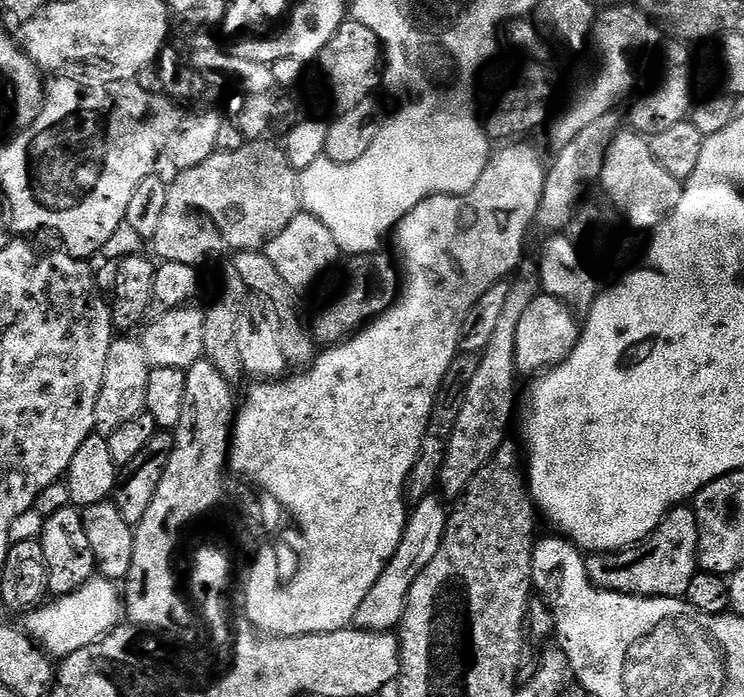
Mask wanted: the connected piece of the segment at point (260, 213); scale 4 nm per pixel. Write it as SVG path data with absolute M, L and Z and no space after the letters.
M270 140L249 141L228 152L218 150L206 162L181 169L176 176L169 183L165 213L158 232L150 241L150 248L160 255L161 261L200 266L203 260L220 256L223 252L235 254L263 249L299 215L302 208L297 169L290 166L283 147L270 143Z

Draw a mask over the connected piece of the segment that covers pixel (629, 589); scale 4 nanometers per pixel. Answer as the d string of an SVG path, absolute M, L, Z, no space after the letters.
M677 506L668 511L664 521L652 531L640 544L633 544L619 552L598 552L589 555L584 565L588 577L597 588L605 588L607 592L621 592L627 596L674 596L683 597L690 586L690 578L694 578L698 571L696 551L698 550L698 522L696 513L688 506Z

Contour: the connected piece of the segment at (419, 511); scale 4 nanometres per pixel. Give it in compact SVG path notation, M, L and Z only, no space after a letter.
M436 494L423 496L411 505L402 542L398 550L394 550L394 554L388 559L378 582L370 586L370 594L362 598L362 606L358 606L358 614L354 621L355 627L370 632L392 632L399 629L400 622L404 619L404 607L408 601L410 586L414 586L418 574L422 574L422 570L430 564L430 558L434 558L434 554L438 552L444 531L448 528L449 509L444 509L445 501L437 496Z

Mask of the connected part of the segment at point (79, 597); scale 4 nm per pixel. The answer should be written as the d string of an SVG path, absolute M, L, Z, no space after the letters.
M87 580L77 592L71 592L69 596L61 596L51 602L53 604L45 603L27 613L26 631L45 652L56 658L69 656L74 654L74 650L82 650L95 640L101 640L122 620L122 596L111 580Z

